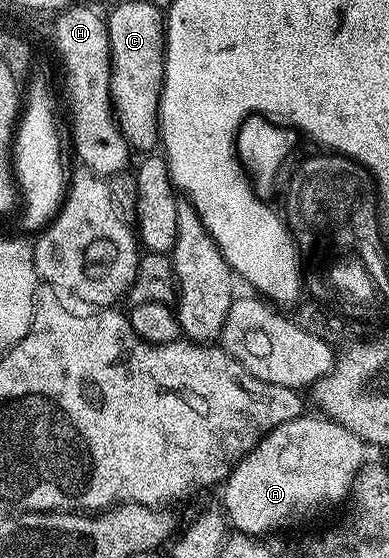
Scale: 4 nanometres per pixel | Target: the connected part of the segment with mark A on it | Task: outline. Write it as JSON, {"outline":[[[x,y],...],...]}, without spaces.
{"outline":[[[303,415],[276,427],[226,478],[220,489],[221,508],[237,532],[257,538],[274,535],[351,496],[358,473],[367,464],[368,446],[340,423],[317,416]]]}

